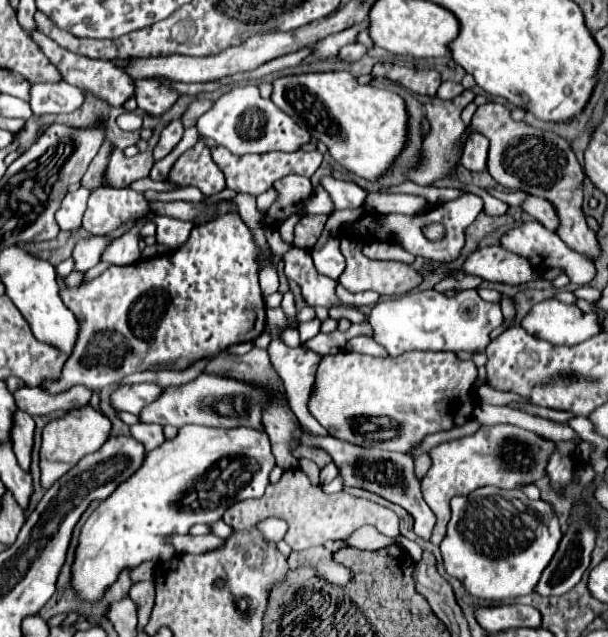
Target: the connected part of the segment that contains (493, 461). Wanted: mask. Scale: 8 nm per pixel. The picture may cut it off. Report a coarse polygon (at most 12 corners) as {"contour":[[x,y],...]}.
{"contour":[[482,426],[430,450],[422,494],[446,534],[450,500],[544,476],[554,442]]}

